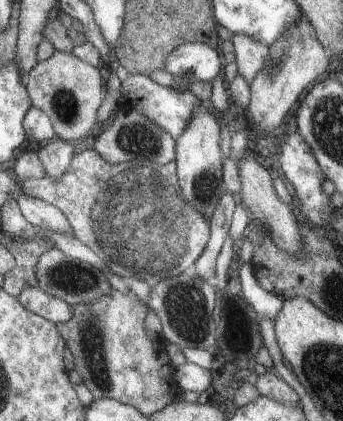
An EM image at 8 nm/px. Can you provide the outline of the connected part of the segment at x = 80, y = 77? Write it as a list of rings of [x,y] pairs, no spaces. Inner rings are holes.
[[[56,51],[44,60],[39,60],[33,69],[23,77],[23,85],[32,98],[32,105],[41,108],[51,120],[57,137],[62,140],[79,143],[83,137],[87,137],[95,123],[97,123],[97,109],[101,107],[105,99],[105,81],[97,66],[87,65],[87,62],[72,53]]]

